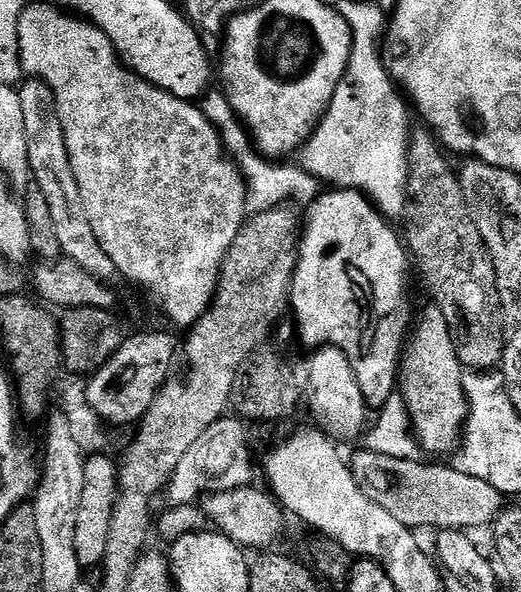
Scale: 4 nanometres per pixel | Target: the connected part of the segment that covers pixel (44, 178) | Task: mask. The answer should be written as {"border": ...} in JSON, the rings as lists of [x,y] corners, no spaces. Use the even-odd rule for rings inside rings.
{"border":[[[39,79],[26,81],[18,89],[22,103],[22,123],[25,124],[26,129],[26,147],[30,155],[34,185],[36,181],[45,203],[48,204],[48,217],[52,220],[52,233],[56,236],[57,243],[60,244],[59,252],[69,257],[78,267],[85,269],[91,277],[98,277],[104,283],[111,282],[111,277],[117,276],[116,268],[110,255],[102,251],[90,227],[90,219],[86,219],[86,211],[80,206],[78,185],[70,167],[64,143],[64,132],[53,109],[52,92]]]}

